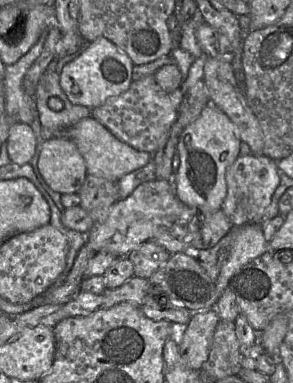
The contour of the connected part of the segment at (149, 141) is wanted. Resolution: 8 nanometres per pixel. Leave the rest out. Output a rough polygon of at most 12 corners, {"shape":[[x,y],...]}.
{"shape":[[152,74],[93,108],[120,141],[154,154],[177,118]]}

